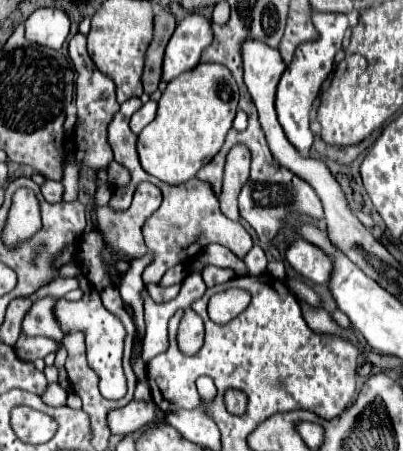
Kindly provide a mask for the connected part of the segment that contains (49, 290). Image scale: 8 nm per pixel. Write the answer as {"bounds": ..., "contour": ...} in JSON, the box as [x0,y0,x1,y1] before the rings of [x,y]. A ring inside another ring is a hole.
{"bounds":[28,277,79,303],"contour":[[[56,277],[50,283],[39,288],[39,290],[37,290],[31,296],[28,296],[28,298],[33,303],[37,302],[37,300],[40,300],[45,296],[53,296],[59,298],[65,296],[65,294],[78,287],[79,281],[78,278],[76,277],[72,278]]]}

